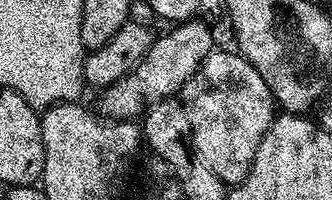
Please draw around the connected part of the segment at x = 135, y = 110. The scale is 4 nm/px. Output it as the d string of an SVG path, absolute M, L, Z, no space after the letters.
M200 17L186 19L183 23L175 24L169 35L164 35L161 39L159 36L134 70L99 92L99 114L112 121L132 121L143 116L144 112L158 101L171 99L177 93L183 92L186 80L214 49L212 31L204 23L207 22Z

